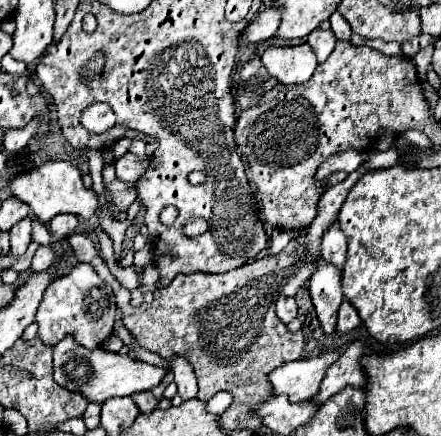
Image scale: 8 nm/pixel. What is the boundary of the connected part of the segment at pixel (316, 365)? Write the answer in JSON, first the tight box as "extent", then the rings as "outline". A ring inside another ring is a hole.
{"extent":[268,352,340,402],"outline":[[[324,352],[318,358],[282,364],[268,374],[274,396],[288,396],[290,402],[312,400],[318,394],[326,370],[340,358],[340,352]]]}

